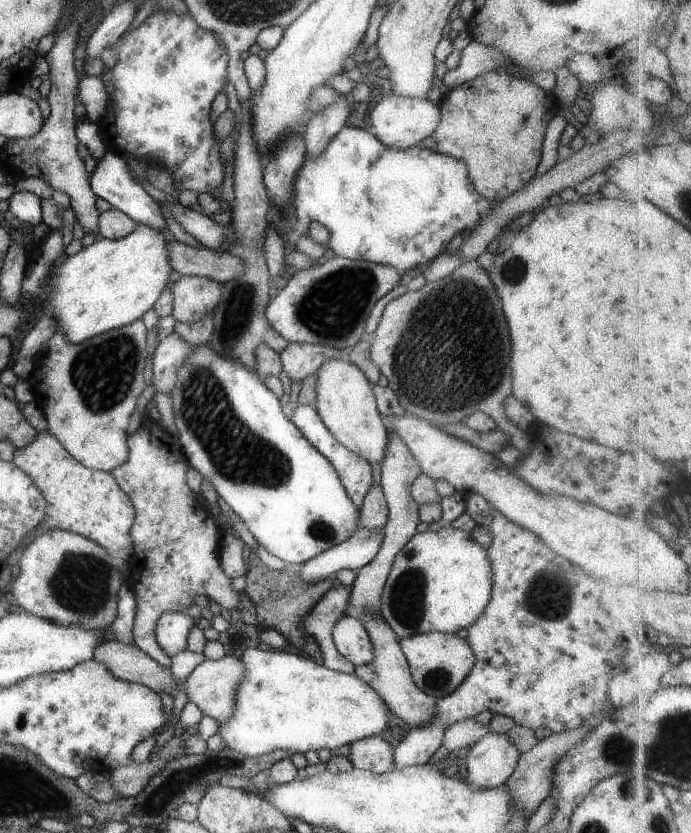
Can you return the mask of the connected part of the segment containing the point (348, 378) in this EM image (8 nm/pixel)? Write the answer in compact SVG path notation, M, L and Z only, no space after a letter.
M345 358L327 359L321 363L315 374L316 383L313 407L323 421L323 424L327 427L327 430L335 437L337 442L340 442L345 448L364 458L370 465L377 461L381 462L388 441L388 430L386 429L385 418L378 413L372 384L367 380L367 377L357 366L351 364Z

